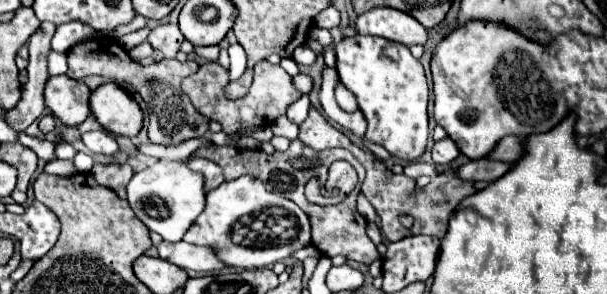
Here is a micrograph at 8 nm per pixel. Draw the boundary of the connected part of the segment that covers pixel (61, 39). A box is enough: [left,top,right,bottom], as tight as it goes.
[51,20,95,53]

